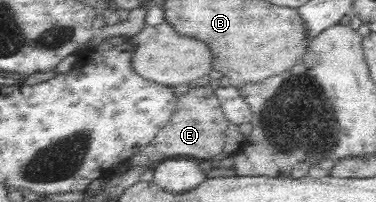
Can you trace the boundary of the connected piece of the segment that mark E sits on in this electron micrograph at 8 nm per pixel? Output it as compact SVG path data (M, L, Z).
M209 84L194 87L178 97L178 102L168 124L161 128L154 140L138 155L131 156L129 166L155 165L168 159L188 158L198 162L211 160L223 152L229 120L223 113L215 90Z

